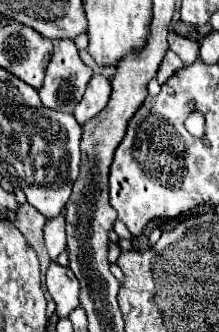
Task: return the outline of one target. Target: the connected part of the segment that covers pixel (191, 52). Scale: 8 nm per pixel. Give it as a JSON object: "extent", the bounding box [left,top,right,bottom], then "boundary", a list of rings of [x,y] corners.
{"extent":[169,32,199,64],"boundary":[[[175,32],[169,34],[169,48],[185,62],[185,64],[193,64],[199,58],[199,42],[187,40]]]}

